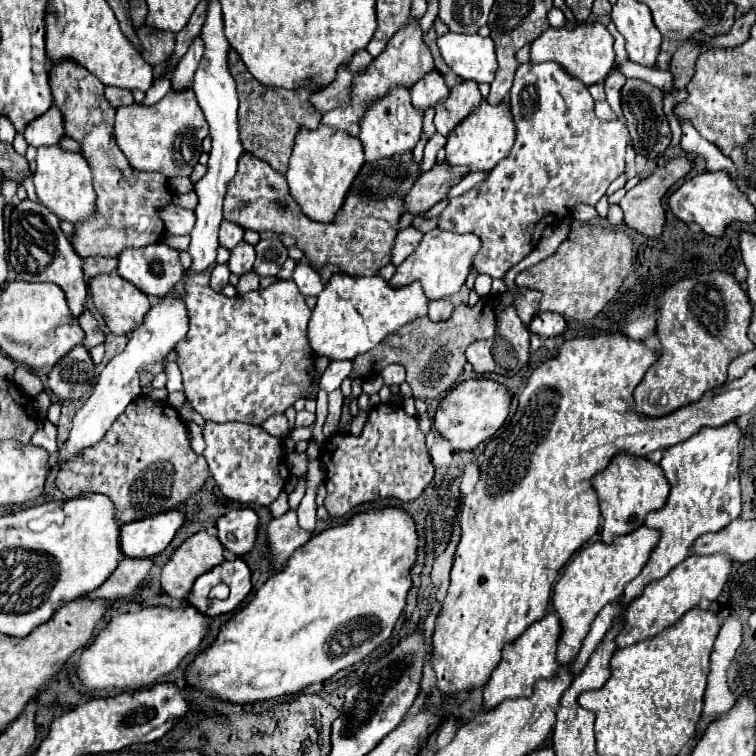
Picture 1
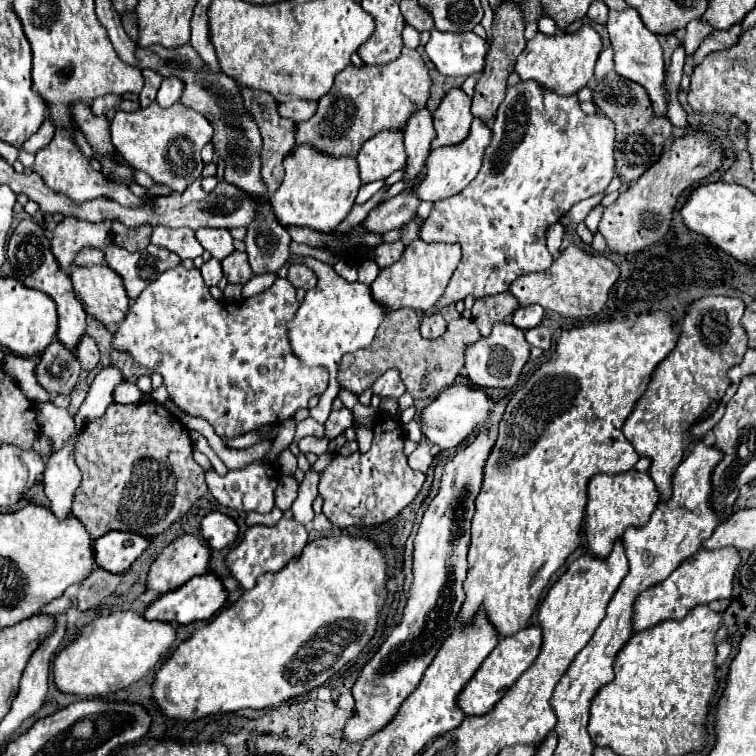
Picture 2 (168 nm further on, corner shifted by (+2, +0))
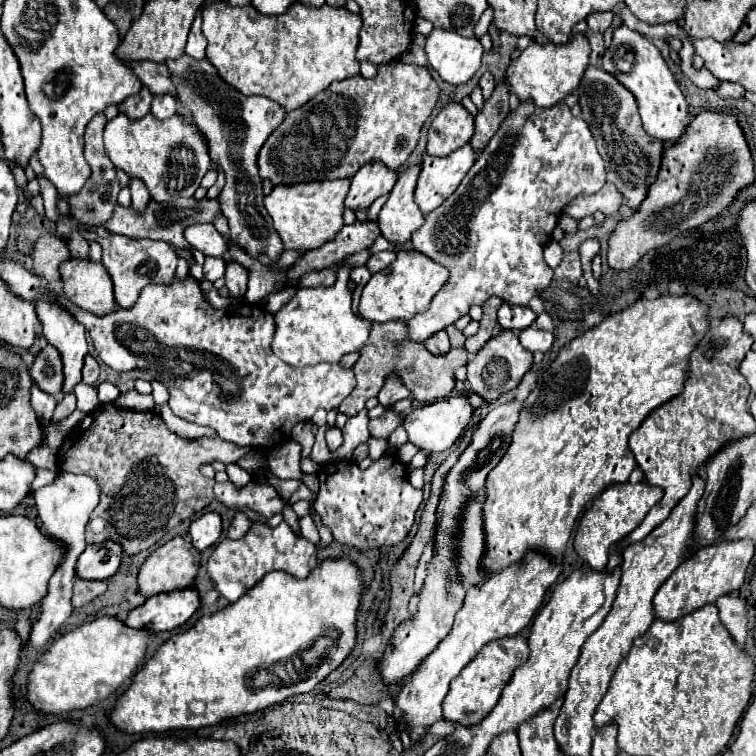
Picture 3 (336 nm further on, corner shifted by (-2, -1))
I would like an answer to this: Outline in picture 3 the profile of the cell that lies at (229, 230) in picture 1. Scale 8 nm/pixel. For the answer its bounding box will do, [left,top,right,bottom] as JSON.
[183,224,227,256]

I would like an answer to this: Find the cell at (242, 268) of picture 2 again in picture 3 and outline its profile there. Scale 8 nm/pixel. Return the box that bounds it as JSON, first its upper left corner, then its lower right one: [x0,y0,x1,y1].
[225,262,247,300]

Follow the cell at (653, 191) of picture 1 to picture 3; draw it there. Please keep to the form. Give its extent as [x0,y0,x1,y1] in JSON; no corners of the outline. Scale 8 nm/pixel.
[607,110,755,270]

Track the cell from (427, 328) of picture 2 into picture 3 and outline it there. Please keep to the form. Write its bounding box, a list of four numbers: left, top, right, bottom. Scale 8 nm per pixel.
[425,330,449,354]

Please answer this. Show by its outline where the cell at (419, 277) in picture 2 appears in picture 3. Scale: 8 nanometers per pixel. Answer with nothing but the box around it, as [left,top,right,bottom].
[357,250,449,322]

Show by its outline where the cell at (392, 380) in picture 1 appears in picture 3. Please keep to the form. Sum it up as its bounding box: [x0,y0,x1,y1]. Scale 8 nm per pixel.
[377,378,411,408]

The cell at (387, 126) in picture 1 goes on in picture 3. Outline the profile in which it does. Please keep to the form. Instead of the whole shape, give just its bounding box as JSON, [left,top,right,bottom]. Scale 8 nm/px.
[345,164,397,210]

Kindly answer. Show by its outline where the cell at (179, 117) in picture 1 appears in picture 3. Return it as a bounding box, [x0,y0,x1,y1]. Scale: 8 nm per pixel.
[105,114,209,202]

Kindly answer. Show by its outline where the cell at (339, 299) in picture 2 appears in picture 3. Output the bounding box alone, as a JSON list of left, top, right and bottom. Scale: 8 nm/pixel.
[273,266,371,366]

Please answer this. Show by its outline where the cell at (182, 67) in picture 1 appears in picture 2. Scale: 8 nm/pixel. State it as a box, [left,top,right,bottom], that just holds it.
[155,75,185,107]

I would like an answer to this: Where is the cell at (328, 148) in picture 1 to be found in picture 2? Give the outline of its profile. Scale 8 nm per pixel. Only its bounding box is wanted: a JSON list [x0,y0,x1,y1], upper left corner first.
[269,145,361,231]

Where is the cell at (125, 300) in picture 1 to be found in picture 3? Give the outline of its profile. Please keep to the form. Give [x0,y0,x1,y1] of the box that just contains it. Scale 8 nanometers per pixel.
[59,258,115,314]

